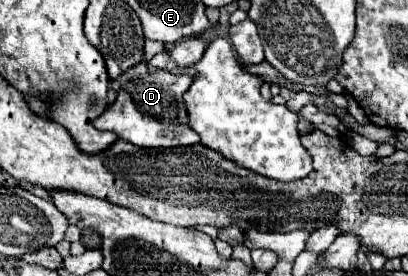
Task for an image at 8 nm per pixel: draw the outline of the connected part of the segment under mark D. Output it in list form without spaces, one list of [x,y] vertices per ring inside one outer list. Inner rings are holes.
[[[141,62],[137,66],[137,74],[129,76],[127,72],[127,76],[111,80],[111,88],[117,90],[117,98],[99,118],[95,118],[93,124],[95,128],[115,132],[121,140],[133,142],[141,148],[173,148],[197,144],[199,134],[189,128],[189,116],[183,102],[183,94],[189,86],[191,76],[167,74],[167,70],[155,70],[151,64]]]

